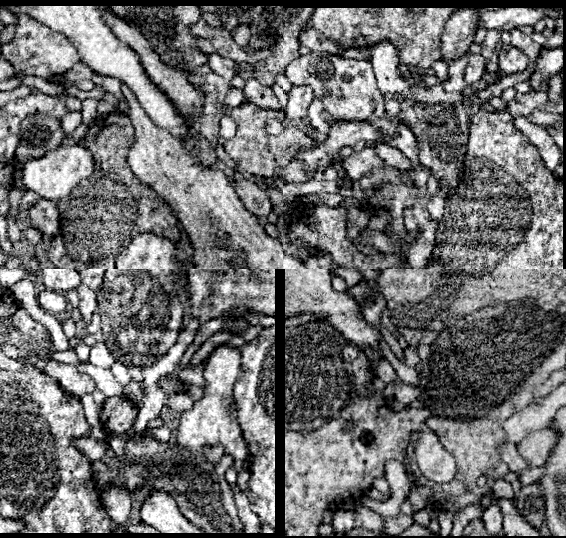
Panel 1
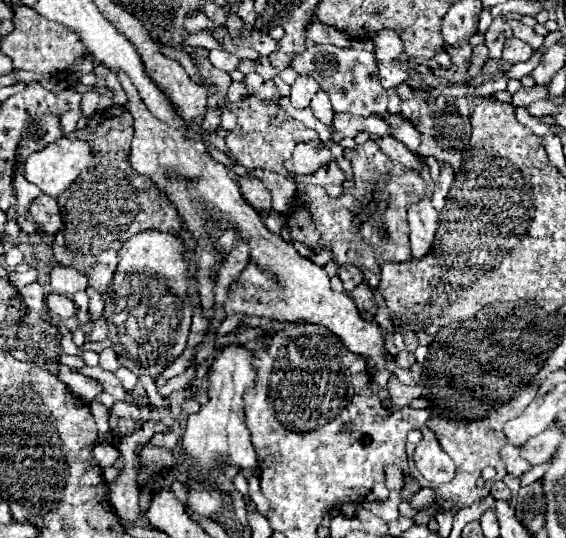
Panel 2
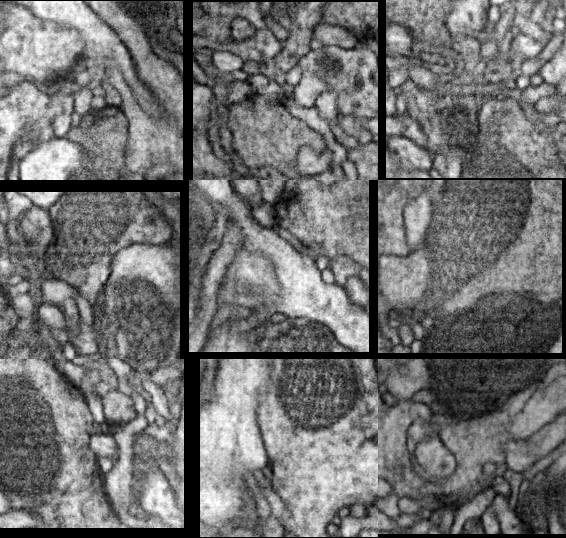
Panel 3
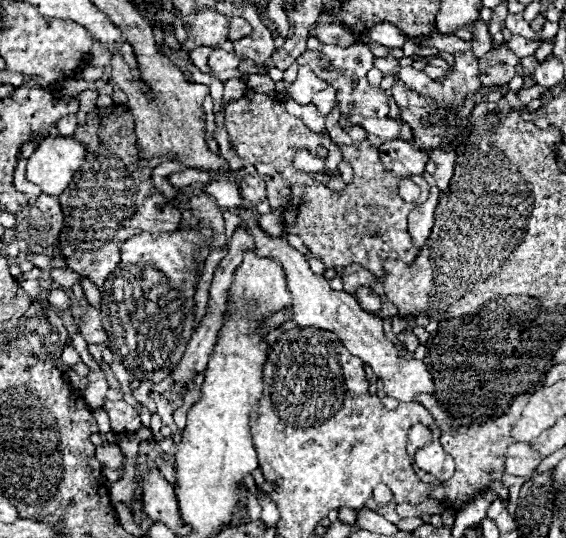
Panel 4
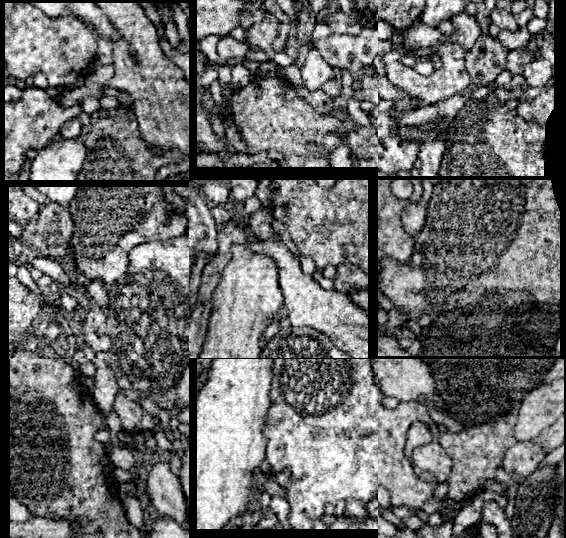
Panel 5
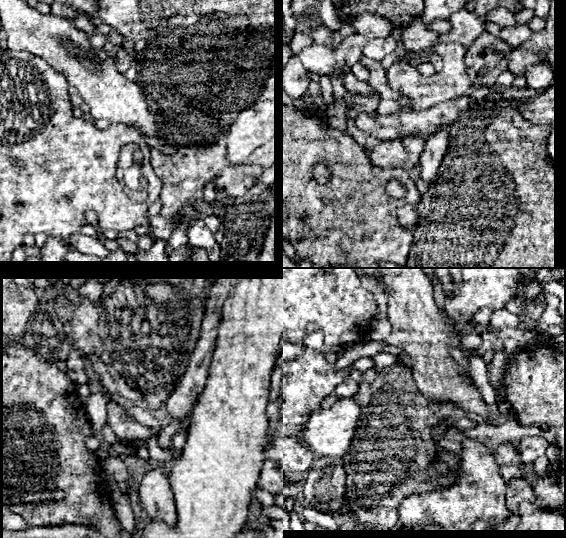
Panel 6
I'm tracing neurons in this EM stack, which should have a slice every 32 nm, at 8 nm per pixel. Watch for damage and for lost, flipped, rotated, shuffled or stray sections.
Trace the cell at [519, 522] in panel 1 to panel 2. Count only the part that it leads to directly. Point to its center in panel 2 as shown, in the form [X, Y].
[514, 535]

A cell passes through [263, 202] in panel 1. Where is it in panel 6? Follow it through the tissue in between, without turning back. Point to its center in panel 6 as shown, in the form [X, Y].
[531, 448]

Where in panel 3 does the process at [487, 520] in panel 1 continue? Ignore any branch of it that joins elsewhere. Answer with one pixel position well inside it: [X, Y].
[491, 525]

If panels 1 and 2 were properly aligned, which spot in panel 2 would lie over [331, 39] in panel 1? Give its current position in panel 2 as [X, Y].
[334, 32]

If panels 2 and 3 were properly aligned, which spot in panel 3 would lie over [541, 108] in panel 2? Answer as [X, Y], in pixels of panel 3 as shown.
[549, 106]

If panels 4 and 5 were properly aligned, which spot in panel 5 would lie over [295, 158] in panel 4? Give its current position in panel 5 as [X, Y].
[303, 146]

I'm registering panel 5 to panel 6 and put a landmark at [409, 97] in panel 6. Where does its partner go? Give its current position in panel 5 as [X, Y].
[408, 96]

